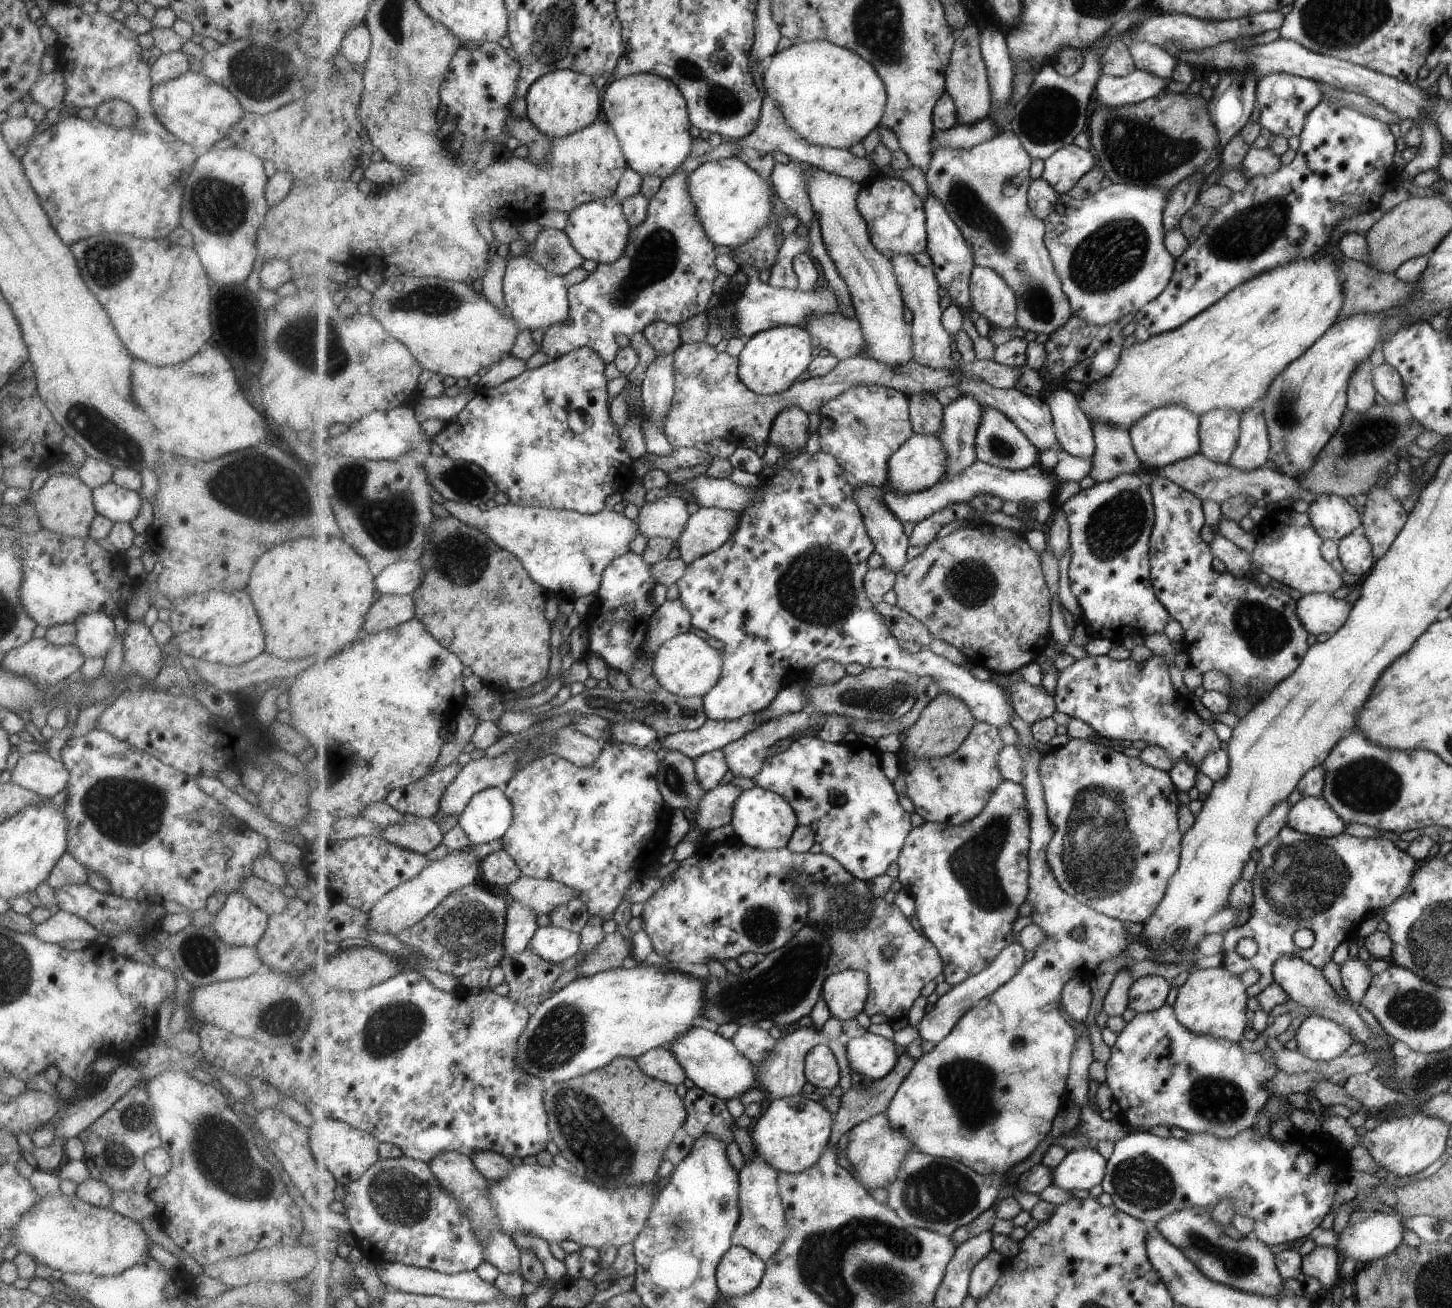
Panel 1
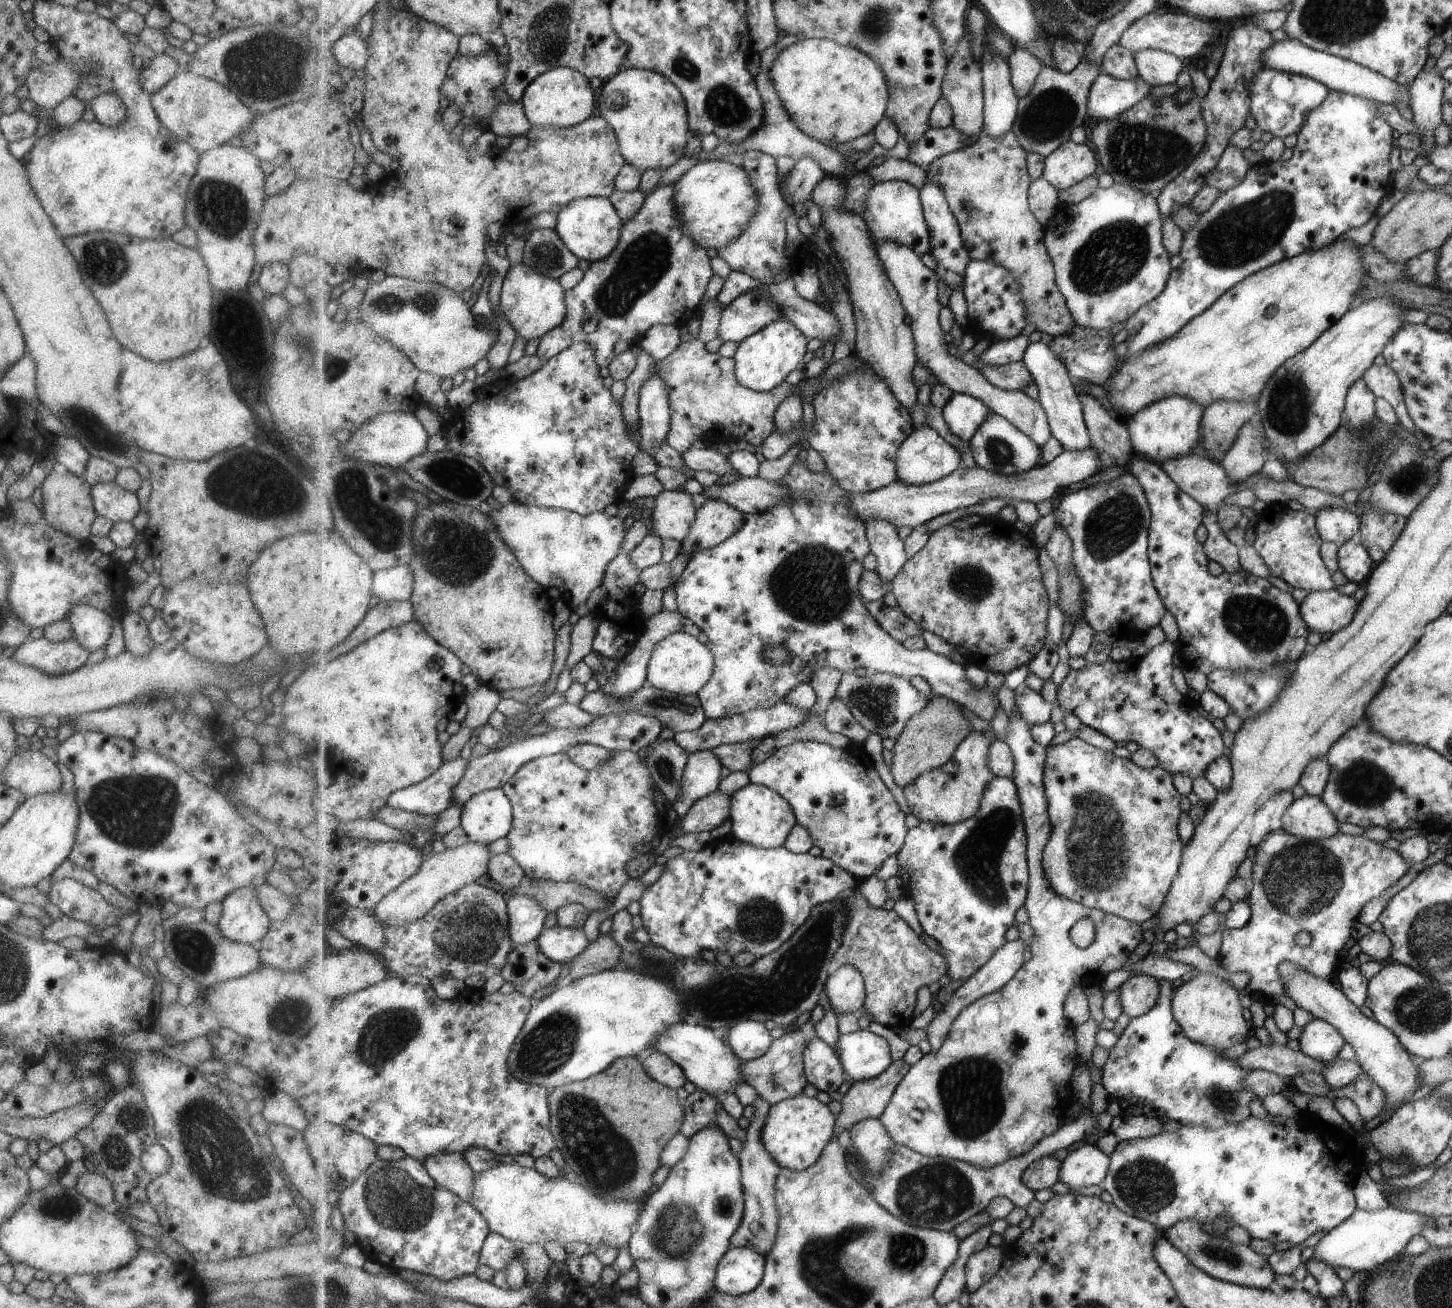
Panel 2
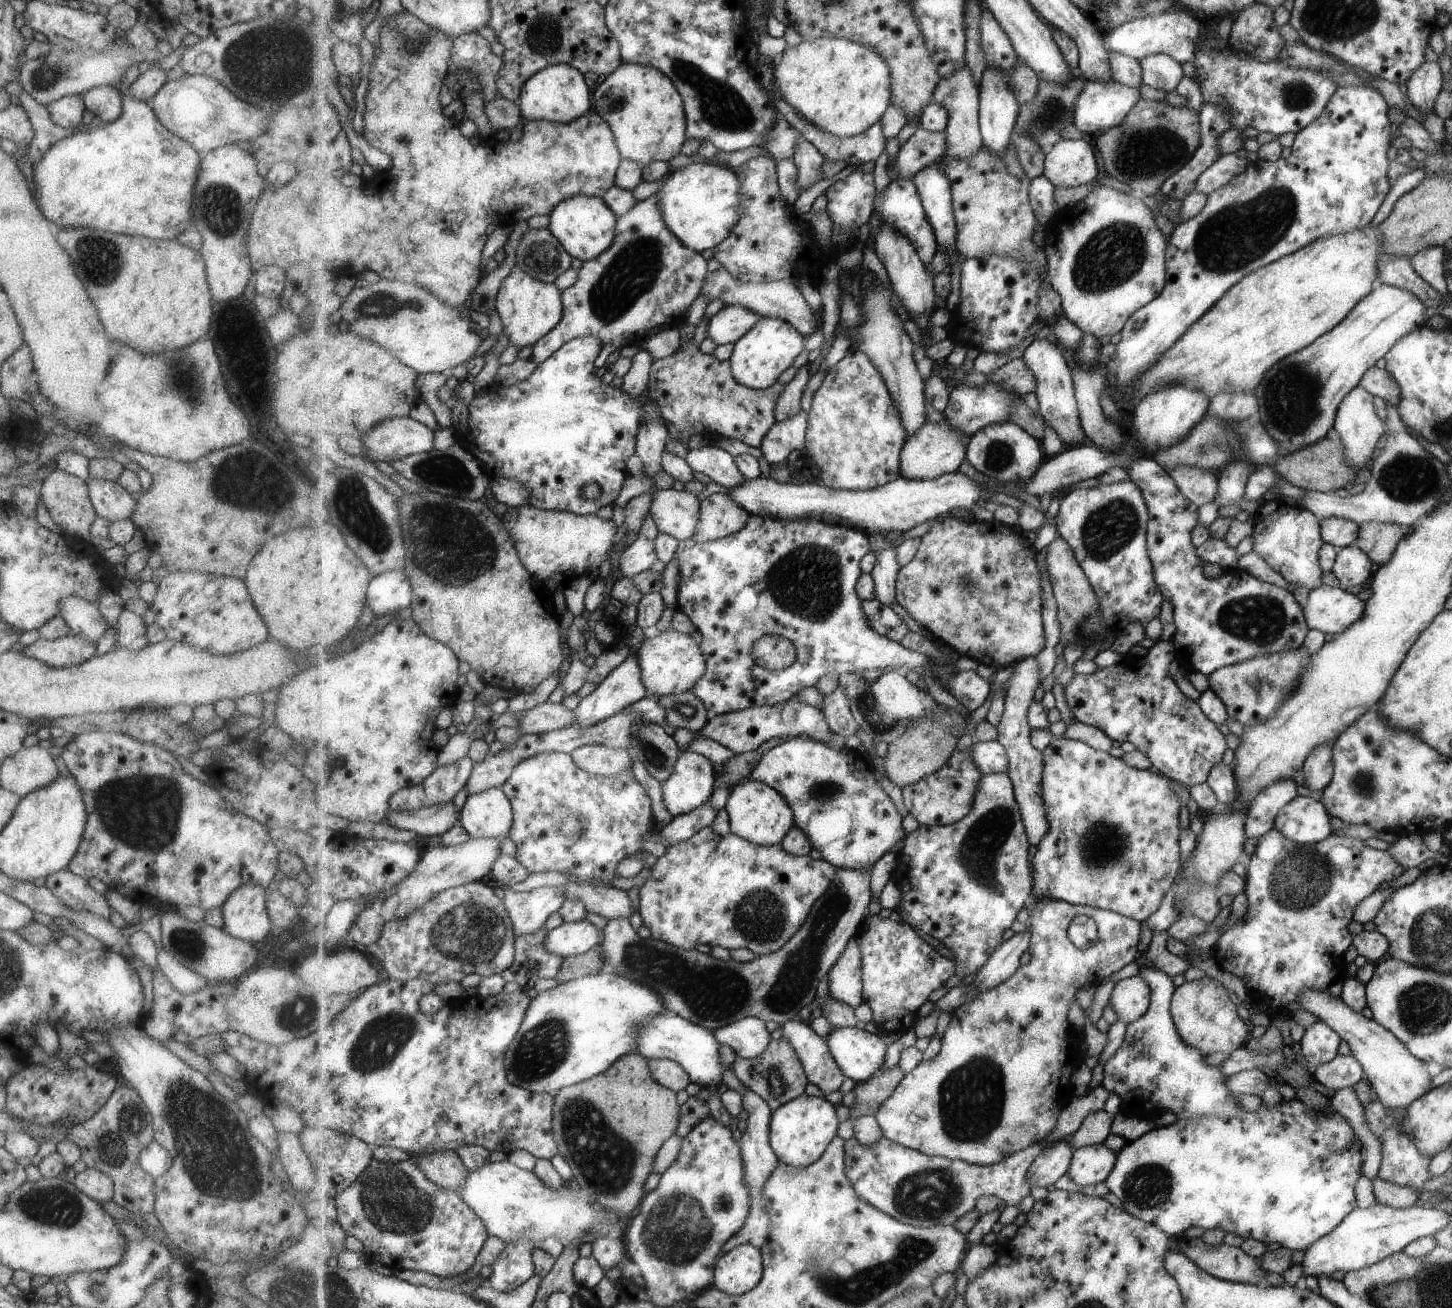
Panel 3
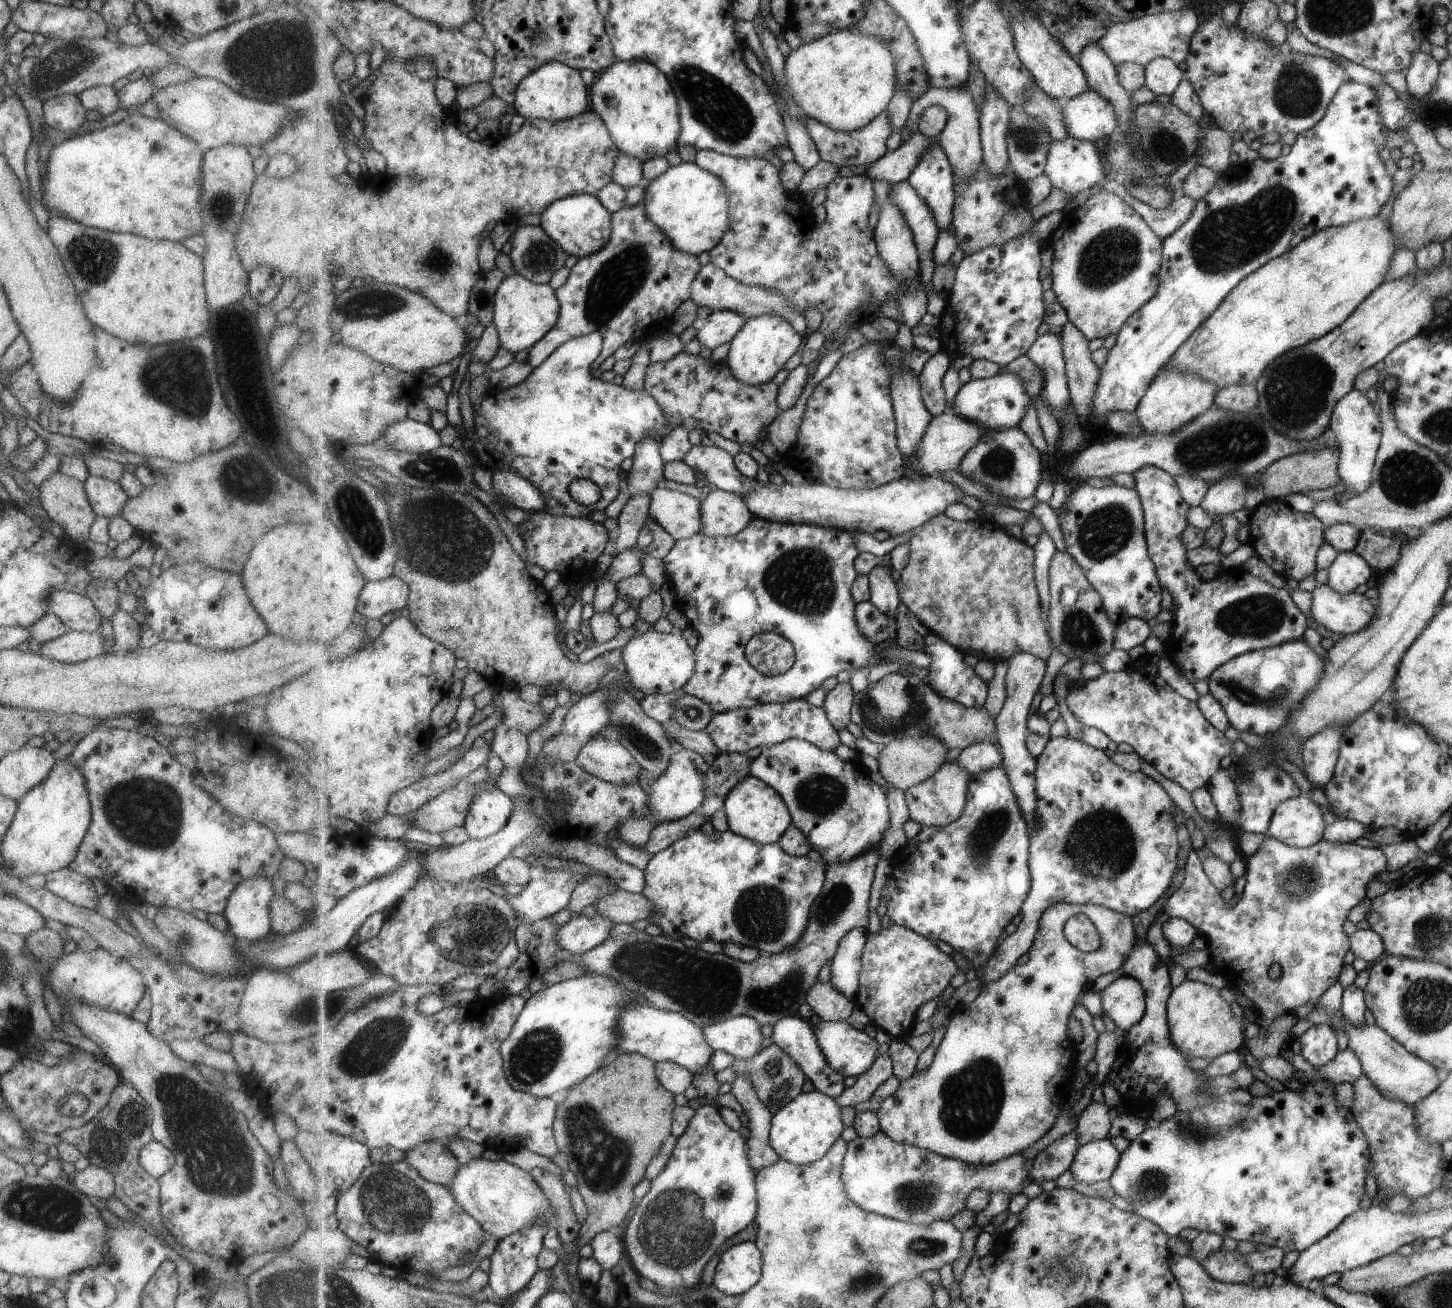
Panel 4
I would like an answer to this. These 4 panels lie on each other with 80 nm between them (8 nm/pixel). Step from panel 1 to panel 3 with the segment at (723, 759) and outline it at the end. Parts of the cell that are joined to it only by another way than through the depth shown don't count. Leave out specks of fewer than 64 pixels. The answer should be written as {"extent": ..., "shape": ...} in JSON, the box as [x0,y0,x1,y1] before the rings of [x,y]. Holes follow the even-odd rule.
{"extent":[661,750,719,818],"shape":[[[685,750],[673,774],[661,783],[664,807],[673,818],[709,801],[718,784],[719,769],[708,756]]]}

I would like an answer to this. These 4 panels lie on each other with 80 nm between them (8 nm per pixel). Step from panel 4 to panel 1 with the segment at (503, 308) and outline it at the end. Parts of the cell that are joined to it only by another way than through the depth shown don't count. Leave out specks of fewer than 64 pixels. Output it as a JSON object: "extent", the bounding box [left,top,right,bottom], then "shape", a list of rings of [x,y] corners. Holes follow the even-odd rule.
{"extent":[503,255,570,332],"shape":[[[521,255],[520,257],[508,256],[506,271],[503,277],[503,293],[505,300],[511,309],[511,317],[516,320],[517,326],[521,330],[529,329],[531,332],[538,328],[547,330],[554,324],[563,322],[569,318],[570,298],[569,286],[564,279],[564,275],[557,274],[553,269],[542,266],[540,262],[532,259],[529,255]]]}

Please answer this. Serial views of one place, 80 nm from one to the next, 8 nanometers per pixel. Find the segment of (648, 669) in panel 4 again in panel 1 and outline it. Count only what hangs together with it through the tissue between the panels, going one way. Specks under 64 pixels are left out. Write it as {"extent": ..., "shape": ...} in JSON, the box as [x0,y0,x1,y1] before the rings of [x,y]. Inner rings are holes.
{"extent":[654,631,724,698],"shape":[[[687,631],[660,646],[654,658],[654,673],[669,692],[682,697],[703,698],[719,682],[723,670],[724,658],[719,650],[709,646],[699,634]]]}

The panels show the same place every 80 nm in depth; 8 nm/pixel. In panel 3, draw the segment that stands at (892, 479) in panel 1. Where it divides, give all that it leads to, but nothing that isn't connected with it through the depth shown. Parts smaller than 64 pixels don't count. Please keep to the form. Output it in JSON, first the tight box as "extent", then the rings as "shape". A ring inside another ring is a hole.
{"extent":[901,418,971,480],"shape":[[[943,418],[940,424],[925,423],[914,437],[906,440],[904,450],[901,453],[901,474],[911,480],[931,480],[944,474],[957,472],[967,458],[967,447],[971,437],[956,429],[947,418]]]}

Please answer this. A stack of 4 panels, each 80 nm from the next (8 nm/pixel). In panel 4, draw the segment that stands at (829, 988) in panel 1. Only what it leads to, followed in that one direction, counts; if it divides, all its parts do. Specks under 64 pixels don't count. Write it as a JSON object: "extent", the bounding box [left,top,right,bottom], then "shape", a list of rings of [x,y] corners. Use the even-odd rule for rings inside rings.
{"extent":[830,928,867,1001],"shape":[[[862,928],[849,932],[841,942],[836,958],[831,962],[830,981],[852,1001],[860,991],[862,958],[867,936],[867,931]]]}

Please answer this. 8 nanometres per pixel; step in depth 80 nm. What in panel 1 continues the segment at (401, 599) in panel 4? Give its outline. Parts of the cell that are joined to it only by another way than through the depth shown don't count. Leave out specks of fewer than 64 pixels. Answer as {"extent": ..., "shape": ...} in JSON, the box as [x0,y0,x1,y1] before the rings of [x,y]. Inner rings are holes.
{"extent":[376,561,425,595],"shape":[[[397,561],[376,576],[376,587],[383,595],[411,595],[425,575],[421,561]]]}

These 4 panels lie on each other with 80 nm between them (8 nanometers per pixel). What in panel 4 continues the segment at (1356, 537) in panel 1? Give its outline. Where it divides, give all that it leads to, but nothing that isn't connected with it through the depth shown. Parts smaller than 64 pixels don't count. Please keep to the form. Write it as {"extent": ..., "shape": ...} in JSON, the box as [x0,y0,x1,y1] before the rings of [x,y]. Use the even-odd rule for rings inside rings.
{"extent":[1327,551,1371,594],"shape":[[[1341,551],[1327,567],[1327,585],[1341,594],[1353,591],[1359,584],[1365,584],[1371,576],[1368,562],[1353,551]]]}

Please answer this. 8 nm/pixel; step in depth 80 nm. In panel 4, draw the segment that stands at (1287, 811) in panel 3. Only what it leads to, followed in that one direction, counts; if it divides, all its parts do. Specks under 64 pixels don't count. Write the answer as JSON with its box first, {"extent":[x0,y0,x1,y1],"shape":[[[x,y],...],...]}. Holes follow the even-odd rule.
{"extent":[1266,794,1326,847],"shape":[[[1302,794],[1284,800],[1276,808],[1266,834],[1292,847],[1315,844],[1326,827],[1321,812],[1319,805]]]}

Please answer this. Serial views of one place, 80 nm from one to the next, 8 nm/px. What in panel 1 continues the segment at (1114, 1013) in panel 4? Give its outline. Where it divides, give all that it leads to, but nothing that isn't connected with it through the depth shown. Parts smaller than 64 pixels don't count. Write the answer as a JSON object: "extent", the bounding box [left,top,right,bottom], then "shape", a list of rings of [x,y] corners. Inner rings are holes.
{"extent":[1127,975,1170,1013],"shape":[[[1157,975],[1137,978],[1128,990],[1127,1009],[1133,1013],[1144,1013],[1159,1008],[1165,1004],[1170,987],[1169,980]]]}

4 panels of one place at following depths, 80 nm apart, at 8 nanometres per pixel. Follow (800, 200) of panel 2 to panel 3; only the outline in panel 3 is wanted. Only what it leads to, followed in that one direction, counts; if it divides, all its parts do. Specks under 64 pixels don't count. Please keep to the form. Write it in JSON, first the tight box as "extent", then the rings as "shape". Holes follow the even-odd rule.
{"extent":[794,134,827,191],"shape":[[[803,134],[797,143],[794,154],[795,162],[798,166],[798,179],[796,186],[802,191],[809,190],[813,184],[817,184],[819,180],[824,178],[822,175],[822,166],[827,160],[823,153],[810,140],[807,140]]]}

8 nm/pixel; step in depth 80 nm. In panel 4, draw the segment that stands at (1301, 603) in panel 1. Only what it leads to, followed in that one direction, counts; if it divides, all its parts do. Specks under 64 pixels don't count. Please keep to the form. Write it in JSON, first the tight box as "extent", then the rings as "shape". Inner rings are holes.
{"extent":[1309,584,1377,636],"shape":[[[1316,584],[1310,595],[1309,618],[1343,636],[1366,627],[1376,611],[1377,601],[1353,591],[1341,594],[1327,584]]]}

